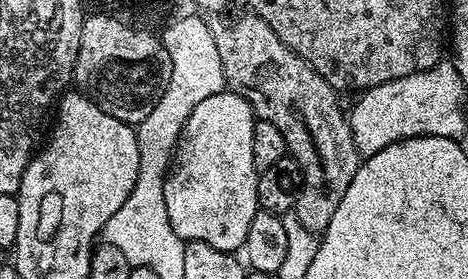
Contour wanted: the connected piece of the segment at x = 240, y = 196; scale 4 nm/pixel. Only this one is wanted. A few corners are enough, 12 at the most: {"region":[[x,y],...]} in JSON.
{"region":[[222,90],[181,127],[171,230],[234,254],[257,207],[253,108]]}

